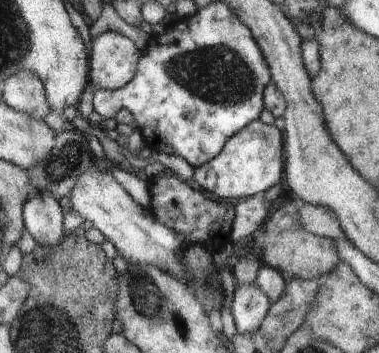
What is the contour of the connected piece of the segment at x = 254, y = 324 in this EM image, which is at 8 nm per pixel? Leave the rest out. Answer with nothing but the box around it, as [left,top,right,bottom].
[230,283,270,333]

